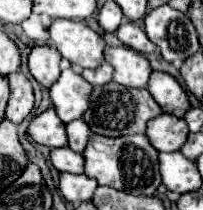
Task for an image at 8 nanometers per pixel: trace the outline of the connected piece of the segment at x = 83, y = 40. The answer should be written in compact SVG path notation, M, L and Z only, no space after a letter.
M53 19L49 25L49 43L81 69L95 69L103 61L105 41L81 21Z

